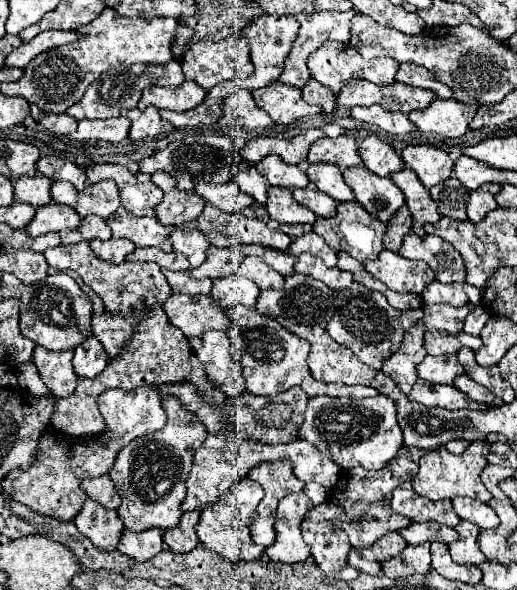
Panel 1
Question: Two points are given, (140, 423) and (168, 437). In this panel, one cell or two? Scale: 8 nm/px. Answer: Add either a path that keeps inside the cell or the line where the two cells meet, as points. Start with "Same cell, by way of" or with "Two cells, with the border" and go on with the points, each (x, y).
Two cells, with the border (124, 446), (131, 443), (132, 439), (140, 438), (142, 435), (164, 428), (167, 417), (161, 403)

